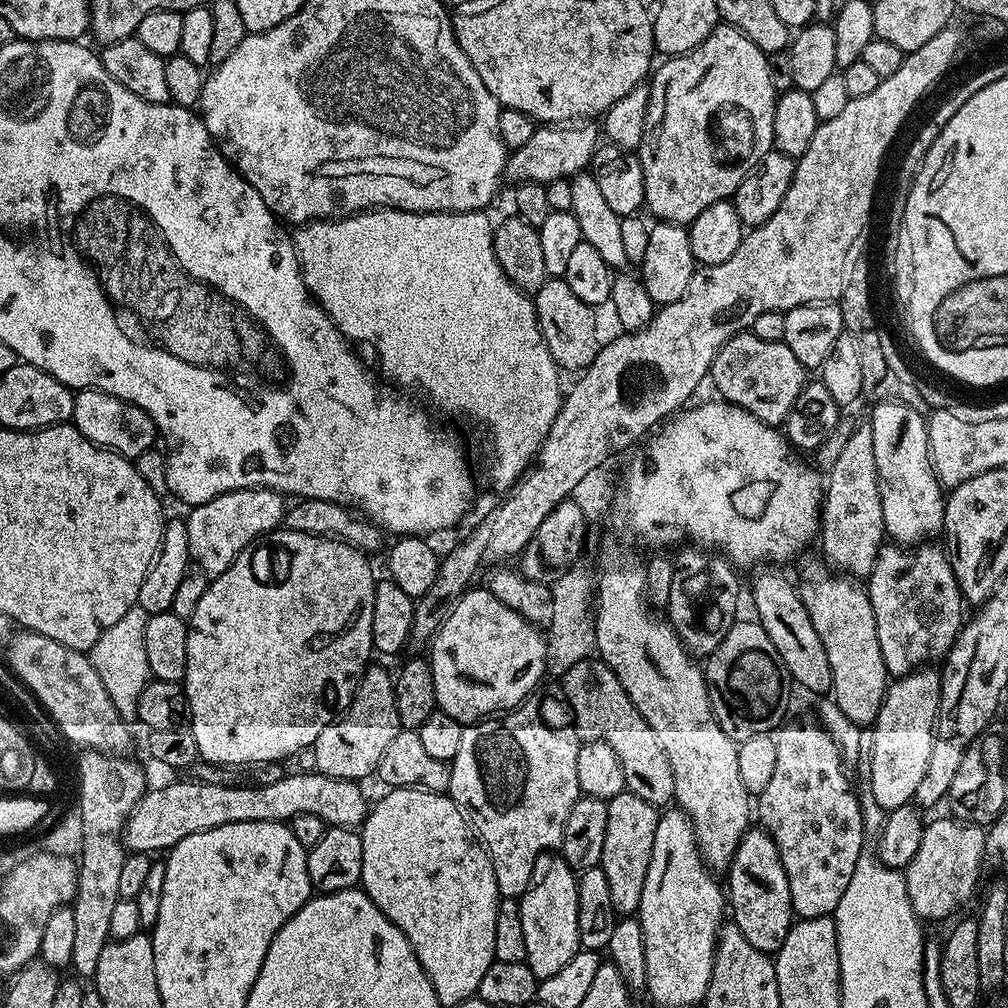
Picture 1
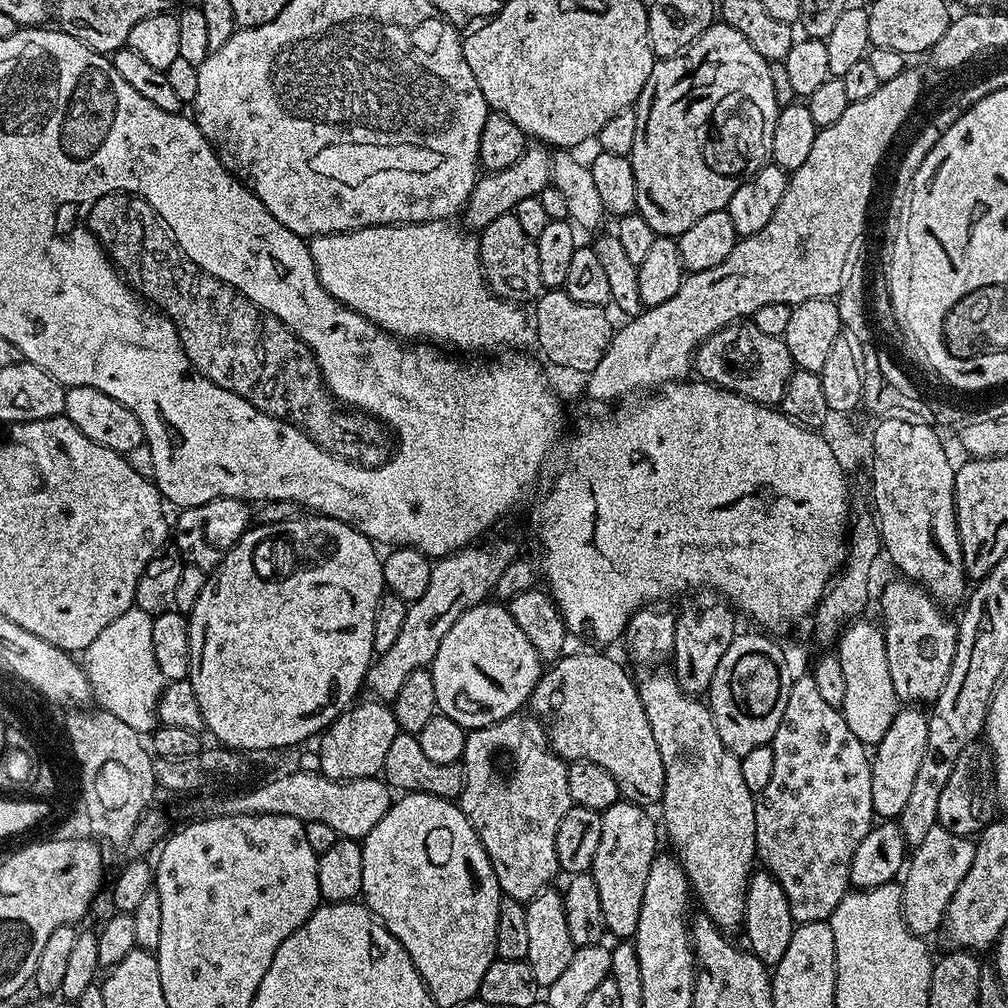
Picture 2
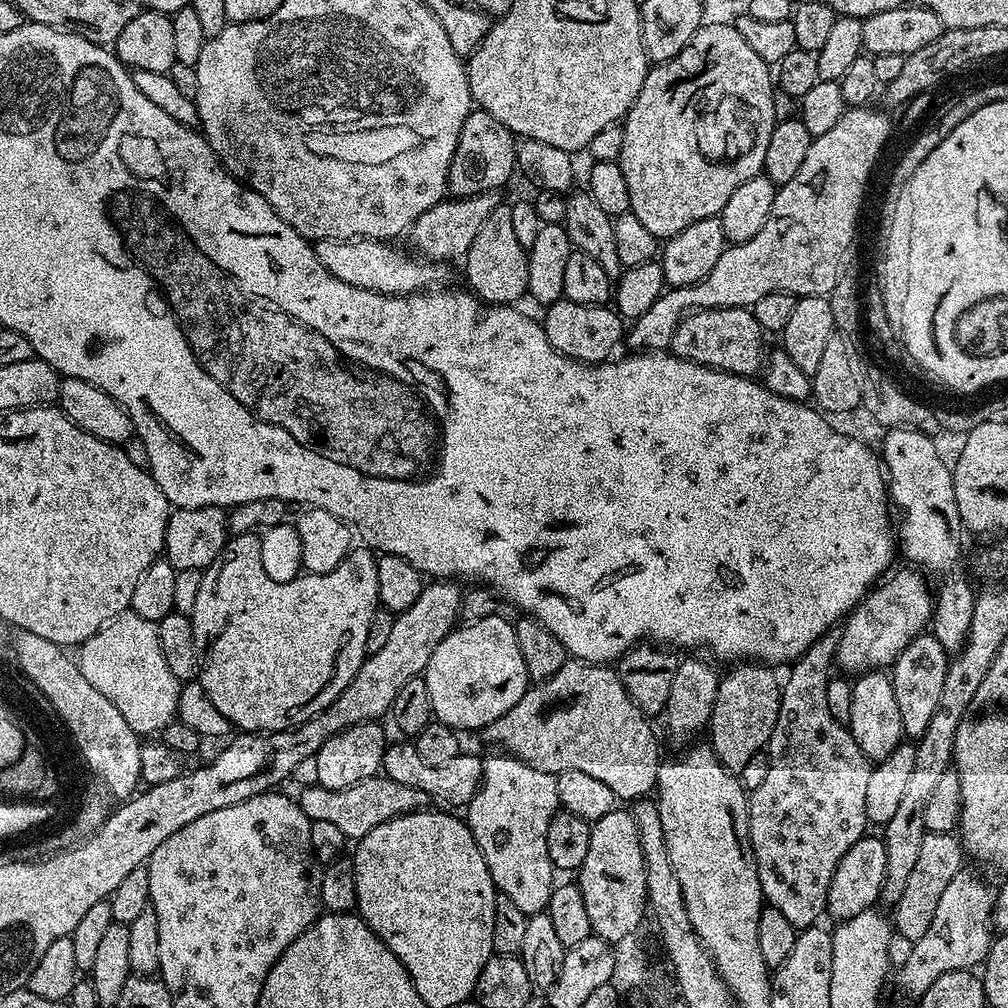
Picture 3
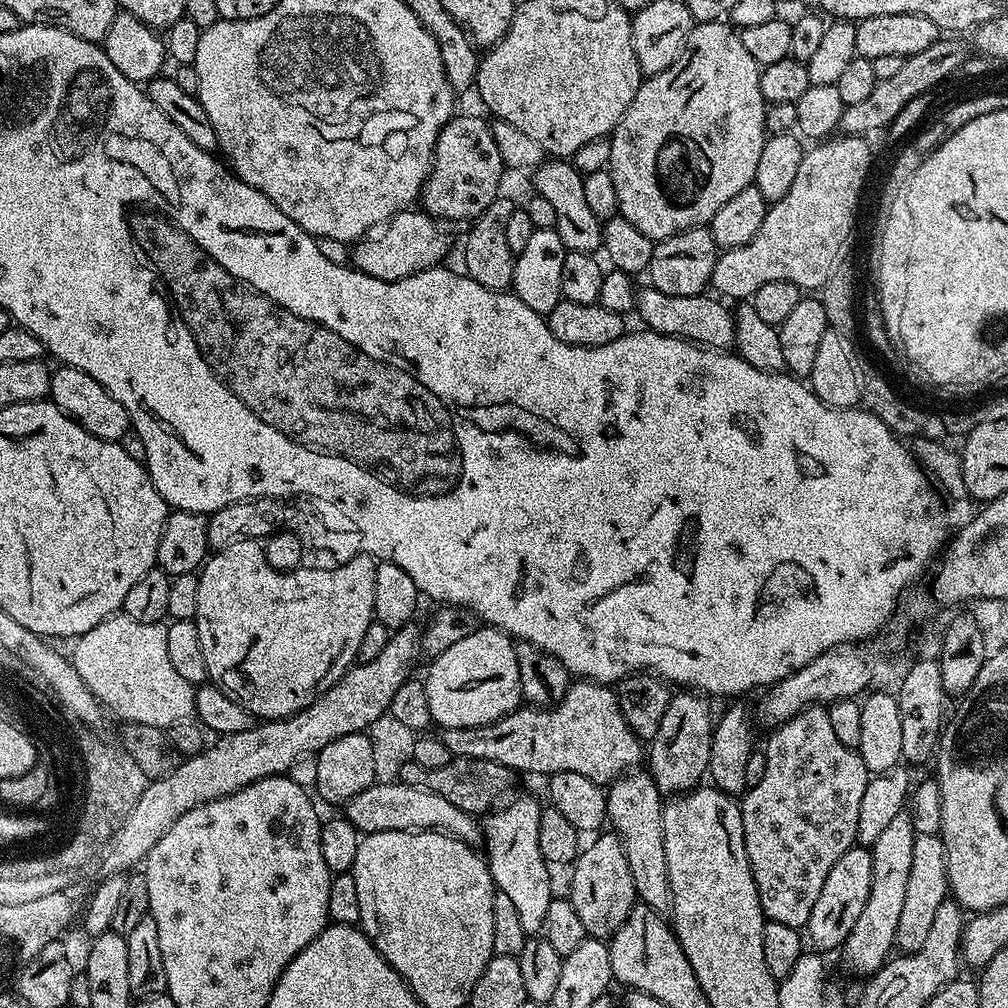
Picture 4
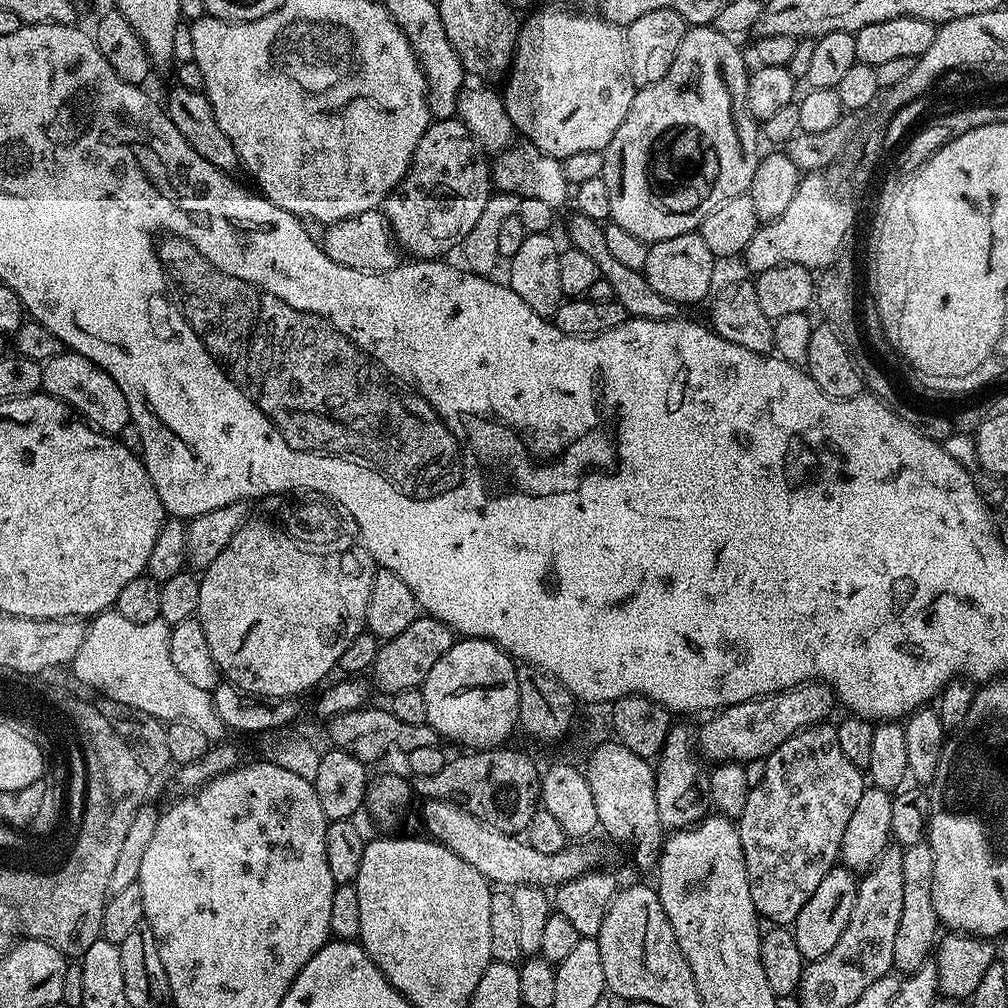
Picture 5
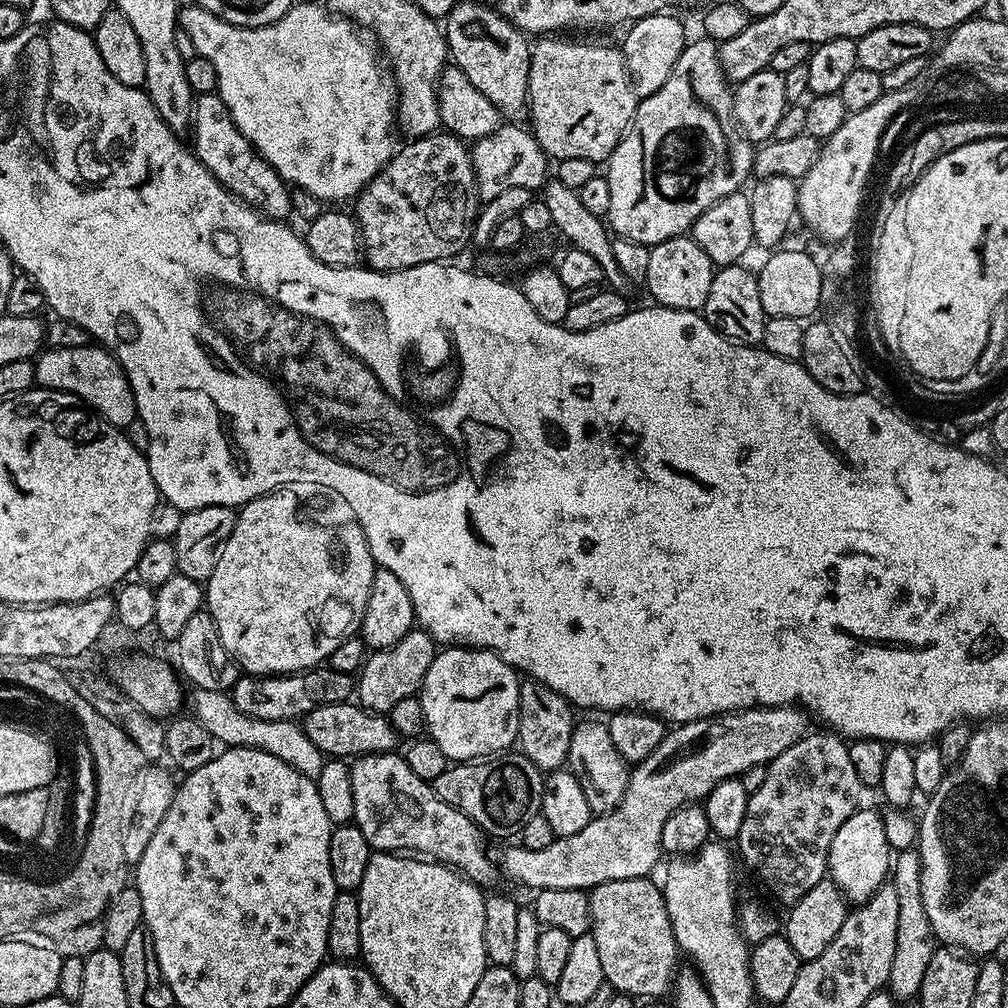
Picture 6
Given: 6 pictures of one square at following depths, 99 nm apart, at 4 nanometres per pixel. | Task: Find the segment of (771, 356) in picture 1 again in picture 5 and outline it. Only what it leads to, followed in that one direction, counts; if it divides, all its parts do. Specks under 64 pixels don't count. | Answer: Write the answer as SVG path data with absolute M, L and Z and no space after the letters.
M573 213L568 224L569 245L582 254L587 254L594 260L598 266L601 279L608 281L611 286L612 295L633 319L641 320L671 320L677 315L677 305L671 300L664 300L662 294L658 294L648 279L644 277L641 271L632 271L628 266L622 265L622 262L616 261L607 247L603 225L594 219L590 219L582 213Z

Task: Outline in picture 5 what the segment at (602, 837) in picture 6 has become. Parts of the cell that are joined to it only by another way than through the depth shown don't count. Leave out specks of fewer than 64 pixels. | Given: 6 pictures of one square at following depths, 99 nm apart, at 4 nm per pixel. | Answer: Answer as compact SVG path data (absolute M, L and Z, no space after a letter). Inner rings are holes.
M823 682L795 684L781 692L772 692L754 700L717 711L704 725L698 728L698 748L705 761L711 762L747 762L763 760L786 738L798 734L811 724L818 724L829 719L828 711L834 705L834 693ZM425 799L424 828L431 839L444 844L478 870L496 886L559 886L568 880L578 878L584 872L591 872L597 867L600 852L592 842L572 842L567 848L558 850L558 854L542 854L528 844L527 839L519 835L503 832L459 808L449 800ZM512 884L512 885L508 885Z

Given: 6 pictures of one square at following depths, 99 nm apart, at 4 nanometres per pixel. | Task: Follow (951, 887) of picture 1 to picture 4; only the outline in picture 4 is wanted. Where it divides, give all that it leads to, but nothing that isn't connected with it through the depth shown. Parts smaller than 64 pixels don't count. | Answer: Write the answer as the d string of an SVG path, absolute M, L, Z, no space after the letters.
M916 834L914 855L910 865L910 879L906 885L906 899L902 905L902 915L898 921L896 948L907 954L922 950L926 937L930 934L930 925L934 923L934 914L944 900L949 899L948 871L946 870L946 846L939 834Z

